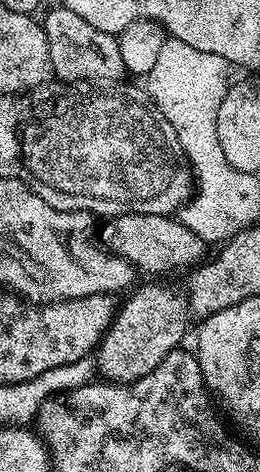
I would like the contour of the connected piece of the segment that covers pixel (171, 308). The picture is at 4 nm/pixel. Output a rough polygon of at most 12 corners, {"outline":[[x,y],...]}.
{"outline":[[138,286],[97,344],[95,371],[139,381],[184,344],[186,296]]}

